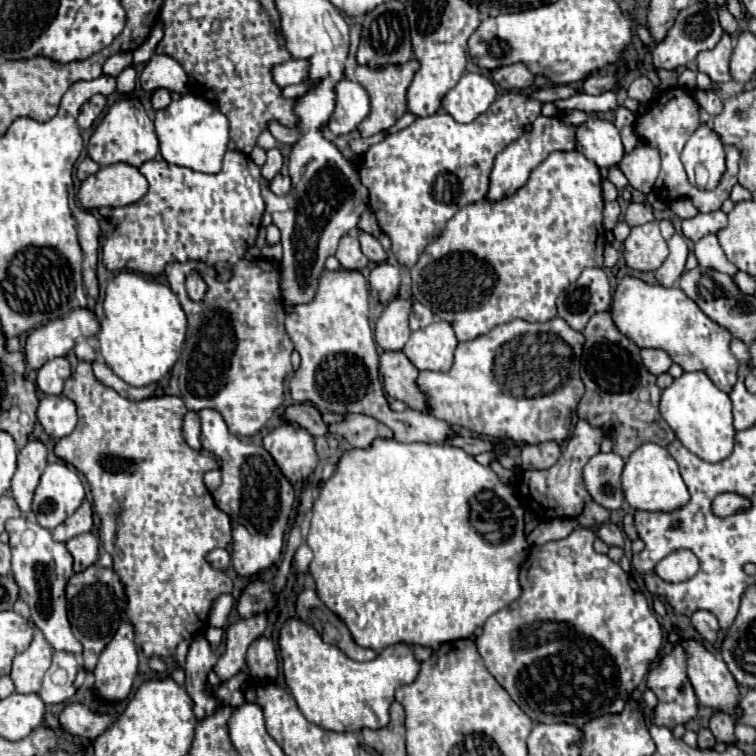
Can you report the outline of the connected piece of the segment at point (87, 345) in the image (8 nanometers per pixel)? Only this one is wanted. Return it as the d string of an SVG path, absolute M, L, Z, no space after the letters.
M80 338L80 340L76 342L74 354L76 354L76 358L78 358L78 360L88 360L90 364L96 360L96 350L94 350L92 342L90 342L90 340L86 340L86 338Z

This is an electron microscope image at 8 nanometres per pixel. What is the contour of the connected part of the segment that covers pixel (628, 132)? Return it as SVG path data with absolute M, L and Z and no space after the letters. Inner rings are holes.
M624 126L624 128L620 130L620 134L622 134L622 142L624 142L626 152L628 152L628 150L632 150L632 148L638 144L638 138L636 138L636 134L634 134L632 126Z

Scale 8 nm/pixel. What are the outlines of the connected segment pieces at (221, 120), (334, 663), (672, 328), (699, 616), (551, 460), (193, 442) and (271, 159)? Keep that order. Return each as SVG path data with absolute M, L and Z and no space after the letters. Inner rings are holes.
M184 94L178 100L172 100L166 108L156 110L154 116L156 134L160 140L160 154L166 162L184 166L204 174L218 174L222 168L222 156L228 148L228 118L212 104L202 98Z
M286 620L280 630L280 654L282 654L282 668L286 684L300 708L300 712L316 726L334 732L358 732L362 728L384 728L390 720L390 704L394 702L394 692L400 686L412 684L420 672L420 662L412 654L412 646L408 644L394 644L382 650L370 662L356 662L348 658L340 648L322 640L322 636L308 624L300 620Z
M624 276L612 296L610 308L616 328L636 342L640 348L660 348L670 354L670 358L682 366L686 372L706 372L706 376L726 394L730 394L736 382L738 362L732 356L728 344L732 340L730 332L712 322L678 286L666 288L660 284L646 284L638 278Z
M694 612L692 614L692 624L694 624L694 628L698 630L698 634L706 642L714 644L718 640L718 636L720 636L720 624L718 624L716 616L712 616L712 612Z
M544 442L544 444L536 444L536 446L522 446L522 454L520 454L520 466L524 470L546 470L552 464L556 464L556 460L560 458L560 446L556 442Z
M188 412L184 416L182 432L184 432L184 440L188 442L190 448L202 450L202 444L200 444L200 416L196 412Z
M268 150L266 154L268 154L268 160L266 160L264 168L262 168L262 176L266 180L272 180L280 172L280 168L282 168L282 154L274 152L274 150Z

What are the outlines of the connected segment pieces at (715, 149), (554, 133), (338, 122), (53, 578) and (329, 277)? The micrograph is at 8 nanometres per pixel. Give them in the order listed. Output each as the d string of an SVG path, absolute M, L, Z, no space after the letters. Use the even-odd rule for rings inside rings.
M710 124L700 126L688 140L682 162L692 186L700 190L712 190L718 186L724 174L724 144Z
M538 116L536 122L532 124L532 132L522 134L518 140L514 140L512 144L508 144L508 148L504 148L494 162L492 174L490 174L490 188L488 188L488 202L496 202L502 200L506 196L512 196L526 180L528 174L532 172L532 168L536 168L550 152L554 150L574 150L574 126L566 126L560 122L560 118L546 118L546 116Z
M342 80L336 86L336 108L328 122L328 130L336 136L352 132L370 114L368 92L352 80Z
M26 516L6 522L6 532L10 534L12 550L12 572L16 584L20 586L20 598L30 606L30 618L36 628L44 634L48 644L58 652L72 652L74 656L82 654L82 644L74 638L68 614L66 614L66 576L72 574L72 556L66 550L66 544L54 542L50 530L42 528Z
M324 270L314 300L296 306L286 314L286 332L302 358L300 368L290 380L292 400L310 402L320 412L372 416L386 424L398 442L444 442L452 436L452 430L444 420L436 420L430 414L410 408L404 412L390 410L378 376L380 356L368 320L368 302L368 282L362 272Z

